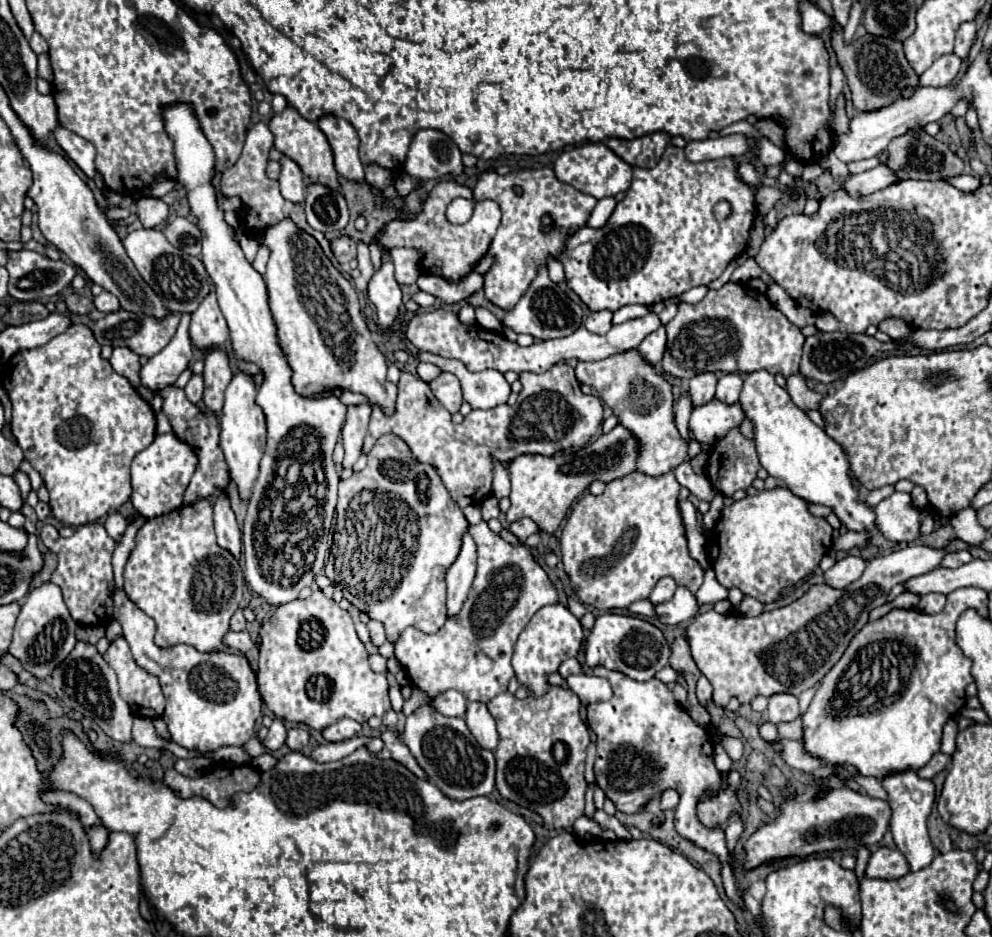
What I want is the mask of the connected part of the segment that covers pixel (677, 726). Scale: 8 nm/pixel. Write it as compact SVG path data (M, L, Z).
M602 665L594 667L592 673L608 679L614 691L610 701L588 705L588 725L596 733L598 747L598 757L594 763L596 785L600 781L606 797L612 799L616 809L622 813L638 813L642 809L642 787L654 785L676 789L680 793L680 805L675 816L676 831L704 847L708 853L714 853L724 863L724 889L728 897L740 901L736 881L726 865L728 849L724 831L720 827L706 827L696 813L702 799L718 797L720 771L714 765L714 743L708 729L698 725L682 707L678 707L672 691L658 679L640 683Z

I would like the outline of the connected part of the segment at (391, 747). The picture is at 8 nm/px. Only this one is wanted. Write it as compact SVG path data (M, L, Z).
M384 731L382 733L382 739L384 739L384 749L378 753L380 759L394 759L394 761L402 763L404 767L408 767L410 771L414 771L414 775L426 779L426 773L422 771L422 767L418 767L416 759L410 755L410 749L398 739L396 733Z

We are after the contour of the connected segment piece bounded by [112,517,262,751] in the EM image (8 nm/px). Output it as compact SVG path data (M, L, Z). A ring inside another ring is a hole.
M142 517L132 523L126 533L124 533L124 541L116 545L114 557L112 557L112 567L114 567L114 583L116 583L116 591L114 591L114 619L122 625L124 631L124 639L128 641L132 655L136 659L136 663L140 667L146 667L146 671L150 671L152 675L156 675L160 679L162 685L162 693L166 697L166 709L162 719L166 721L174 743L178 743L180 747L186 749L198 749L198 751L214 751L218 747L224 745L244 745L254 733L254 725L256 719L262 715L262 697L258 693L258 685L256 685L256 675L250 669L250 663L246 661L244 655L234 655L234 653L226 653L226 651L214 651L214 653L200 653L190 645L176 645L170 649L162 649L154 643L154 631L156 625L154 621L136 607L136 603L126 595L124 591L124 579L122 579L122 571L126 565L126 559L130 555L130 551L134 549L134 535L136 529L142 525Z

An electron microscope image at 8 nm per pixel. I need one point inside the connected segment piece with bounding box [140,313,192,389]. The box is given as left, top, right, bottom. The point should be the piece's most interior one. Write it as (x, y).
(163, 369)

